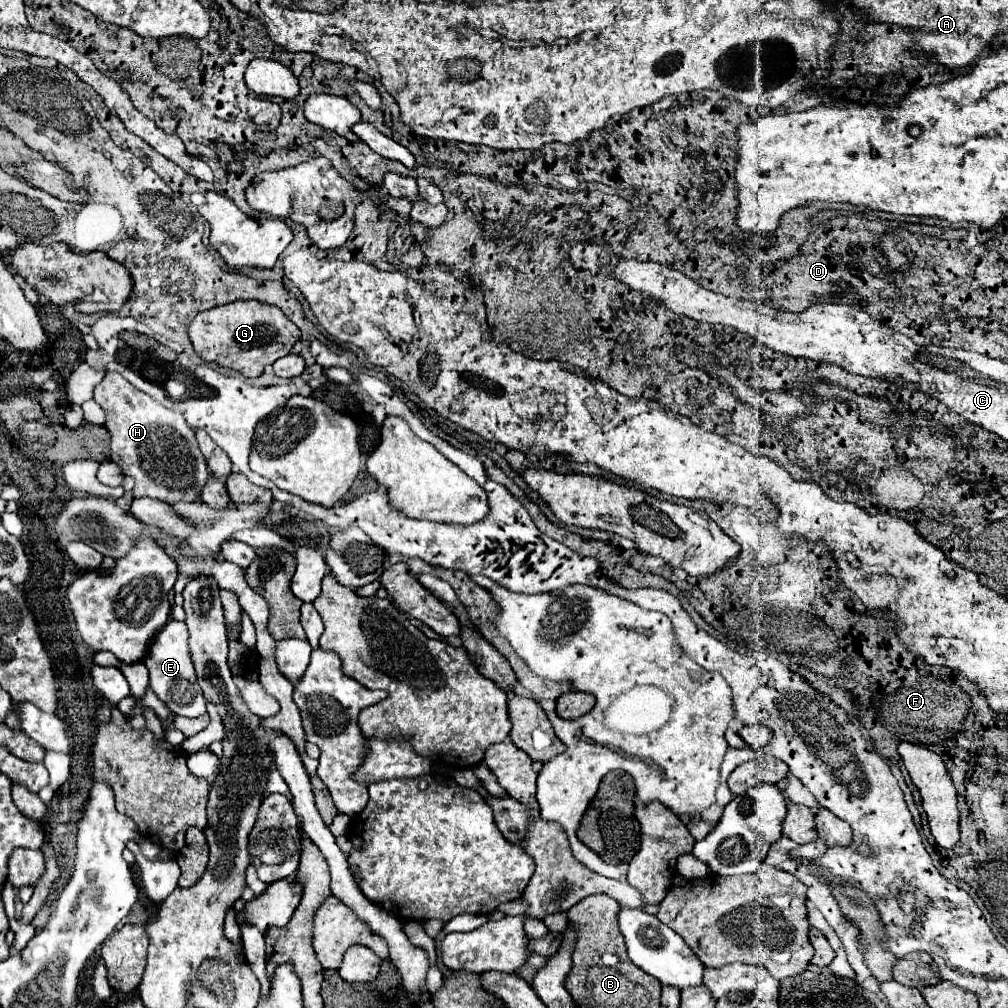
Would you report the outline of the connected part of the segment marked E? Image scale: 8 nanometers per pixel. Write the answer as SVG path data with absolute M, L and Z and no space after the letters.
M171 621L169 625L165 625L161 635L157 635L157 639L153 641L145 665L149 669L149 687L169 707L173 715L199 717L205 713L205 697L201 695L201 687L197 687L197 673L189 655L189 631L185 623Z

